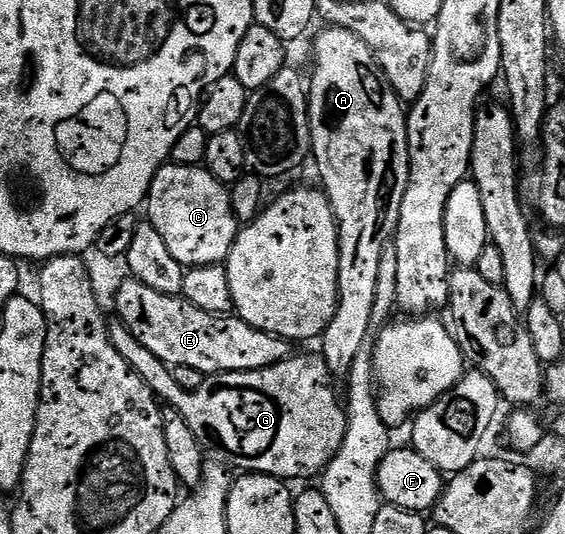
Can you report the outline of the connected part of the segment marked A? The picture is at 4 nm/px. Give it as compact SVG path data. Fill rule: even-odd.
M329 27L321 30L323 33L314 41L314 74L308 77L308 100L310 103L310 148L312 150L312 161L318 164L318 177L321 188L324 190L326 198L330 200L330 206L334 212L334 220L338 223L338 306L334 312L334 318L328 323L328 327L322 332L320 338L320 356L326 360L328 371L335 379L346 379L350 376L352 359L356 359L357 352L360 351L364 339L371 336L372 330L372 303L376 300L376 281L380 279L380 261L384 259L384 247L388 247L394 240L394 233L398 229L400 219L400 203L404 203L404 191L408 187L410 178L410 144L408 134L406 134L407 110L404 102L392 91L392 87L386 82L386 77L382 73L382 68L376 63L372 51L356 39L350 31L343 29L331 29Z

